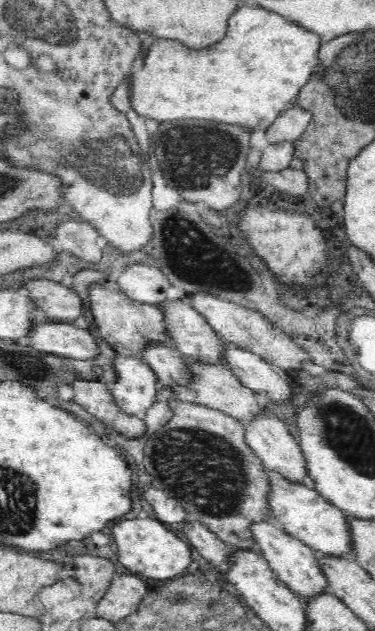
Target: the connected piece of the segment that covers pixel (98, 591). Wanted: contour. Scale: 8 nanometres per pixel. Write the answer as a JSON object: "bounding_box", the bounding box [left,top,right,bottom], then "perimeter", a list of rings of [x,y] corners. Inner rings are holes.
{"bounding_box":[75,555,115,601],"perimeter":[[[77,555],[75,563],[75,577],[79,581],[84,595],[99,601],[107,591],[115,574],[113,562],[93,555]]]}

